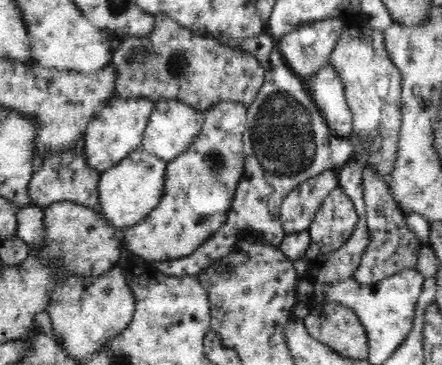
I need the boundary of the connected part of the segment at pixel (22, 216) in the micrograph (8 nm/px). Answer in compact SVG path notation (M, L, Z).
M24 206L16 210L16 233L31 249L44 245L44 210L36 206Z

